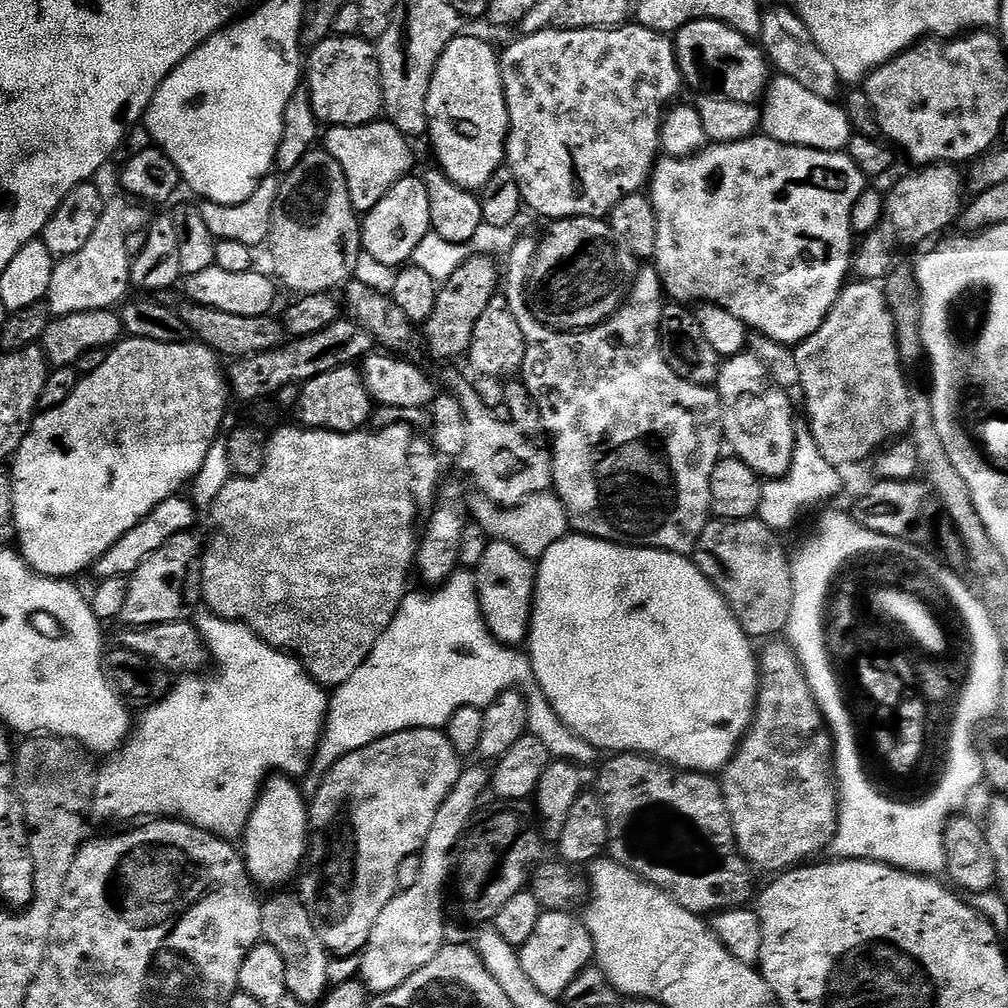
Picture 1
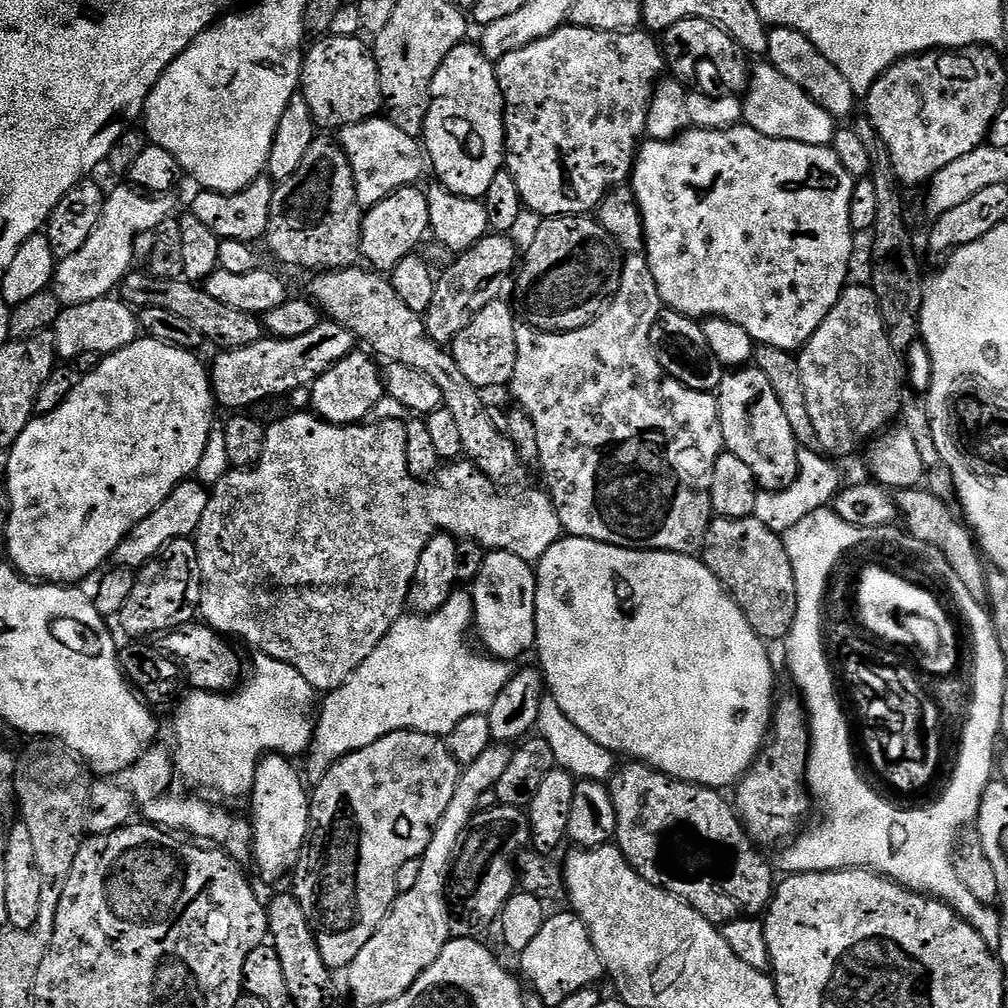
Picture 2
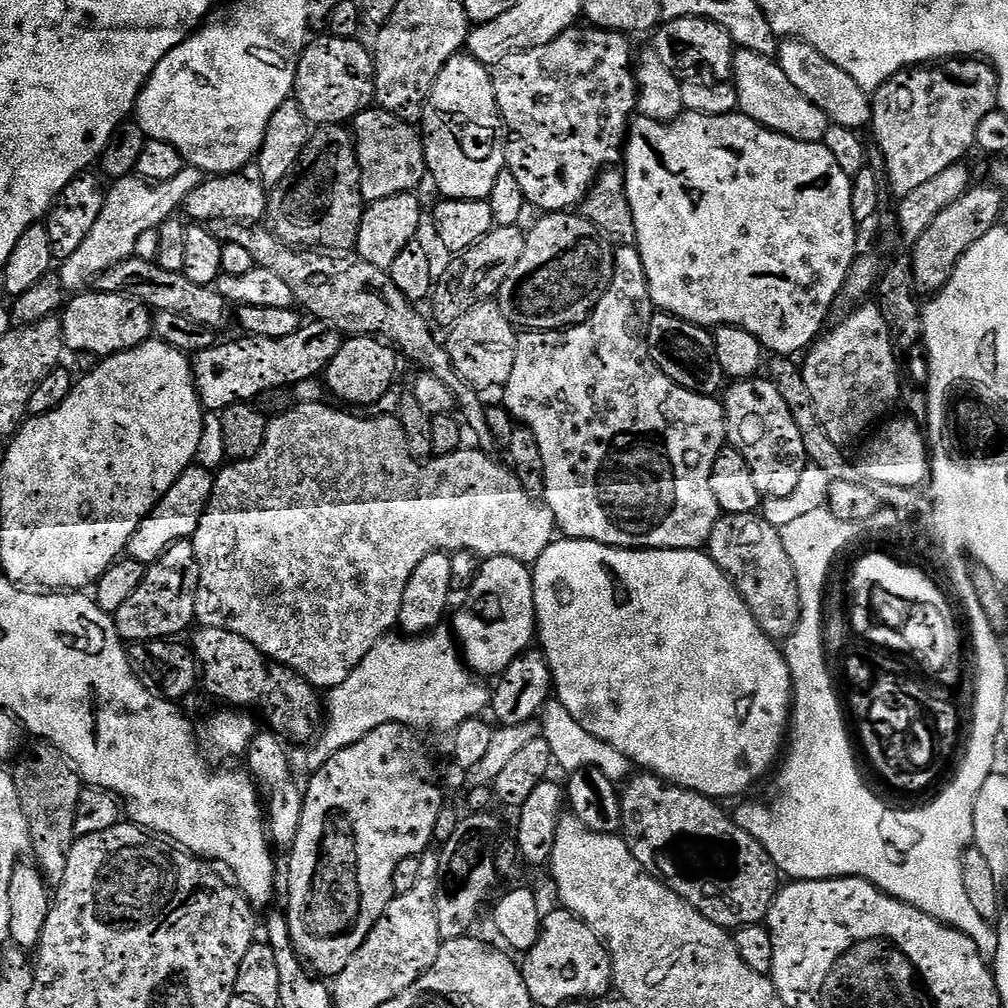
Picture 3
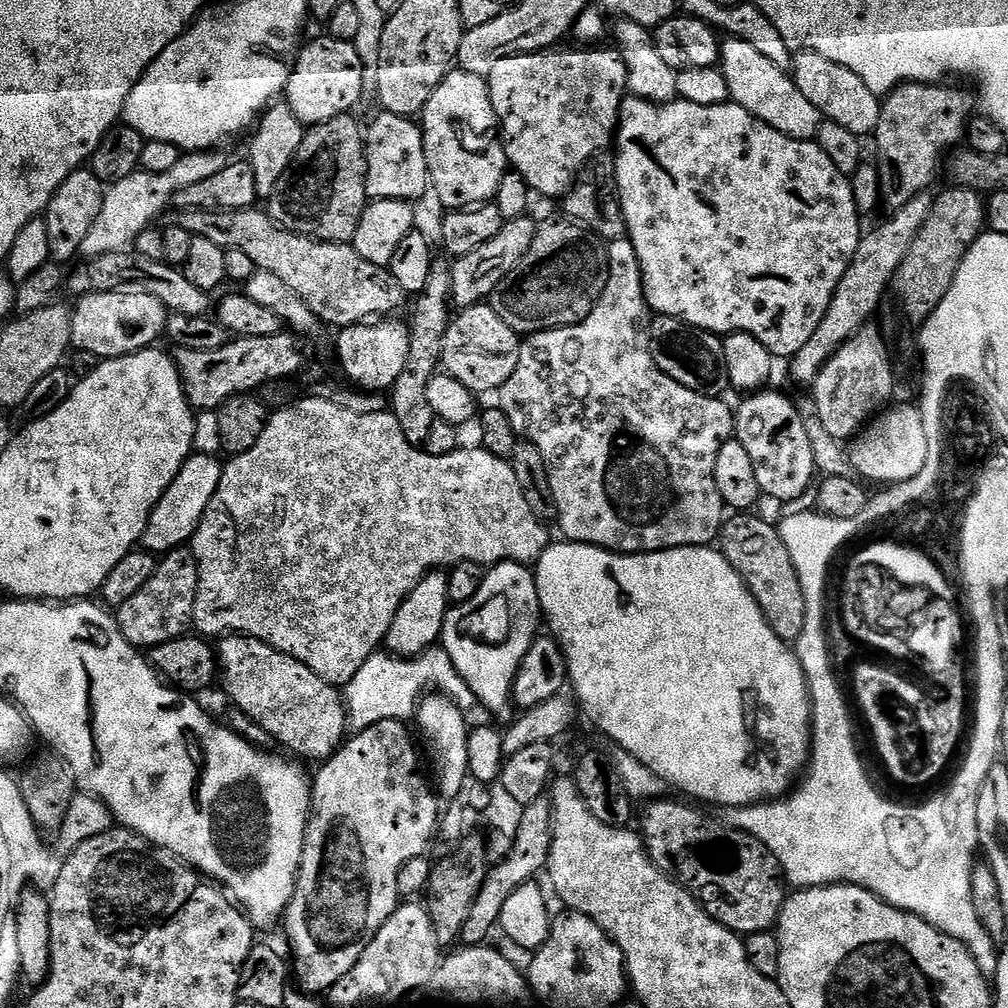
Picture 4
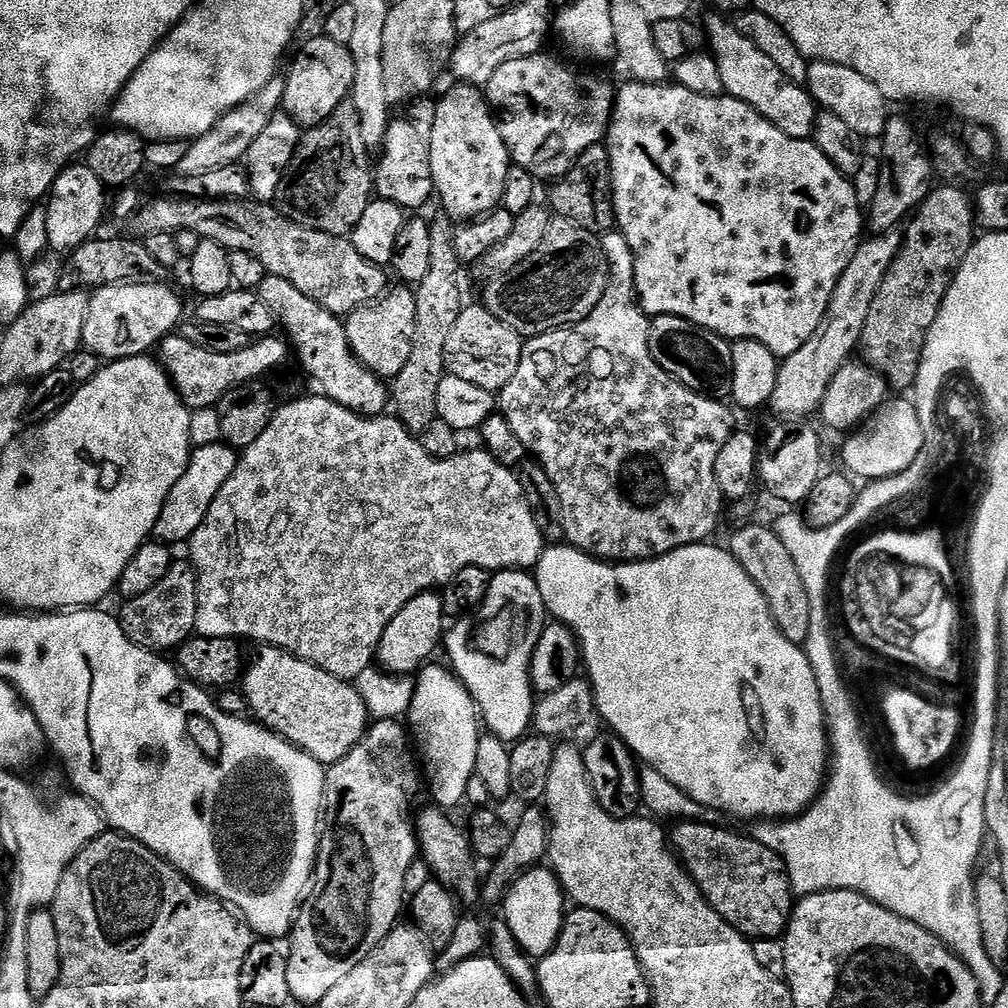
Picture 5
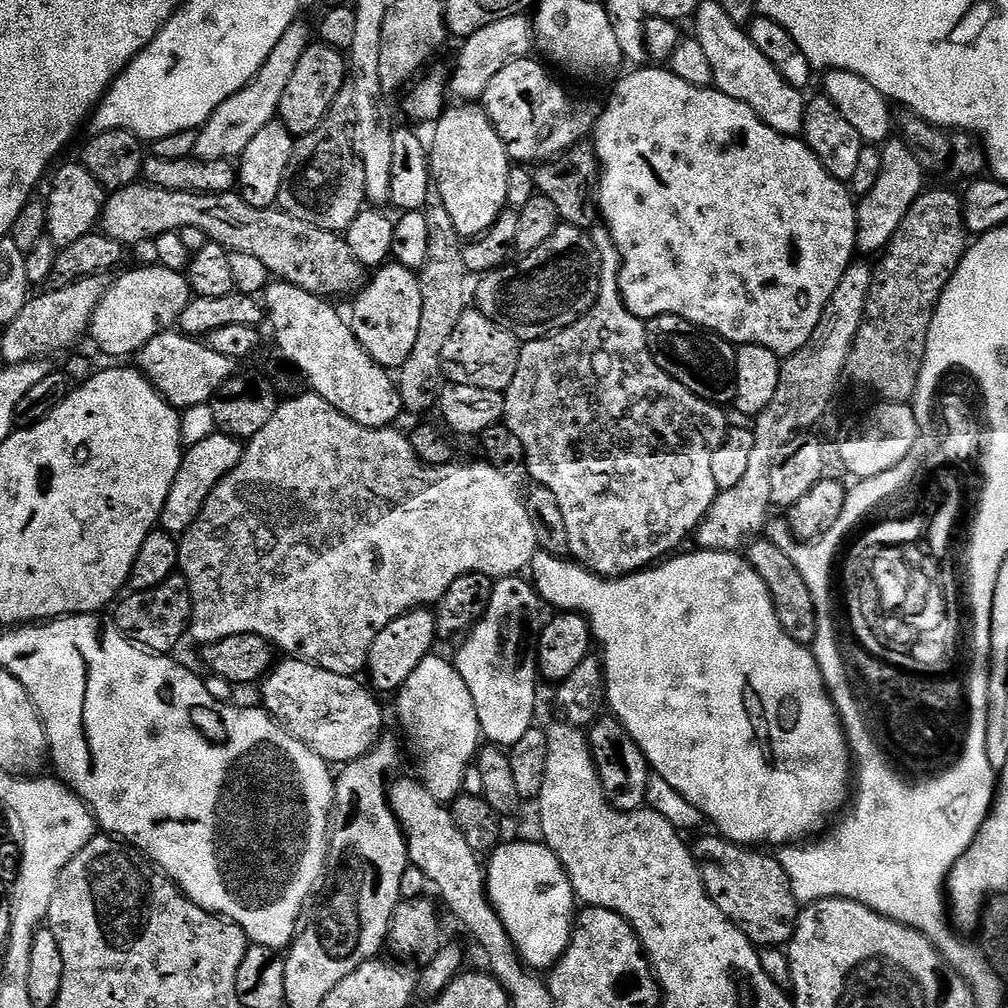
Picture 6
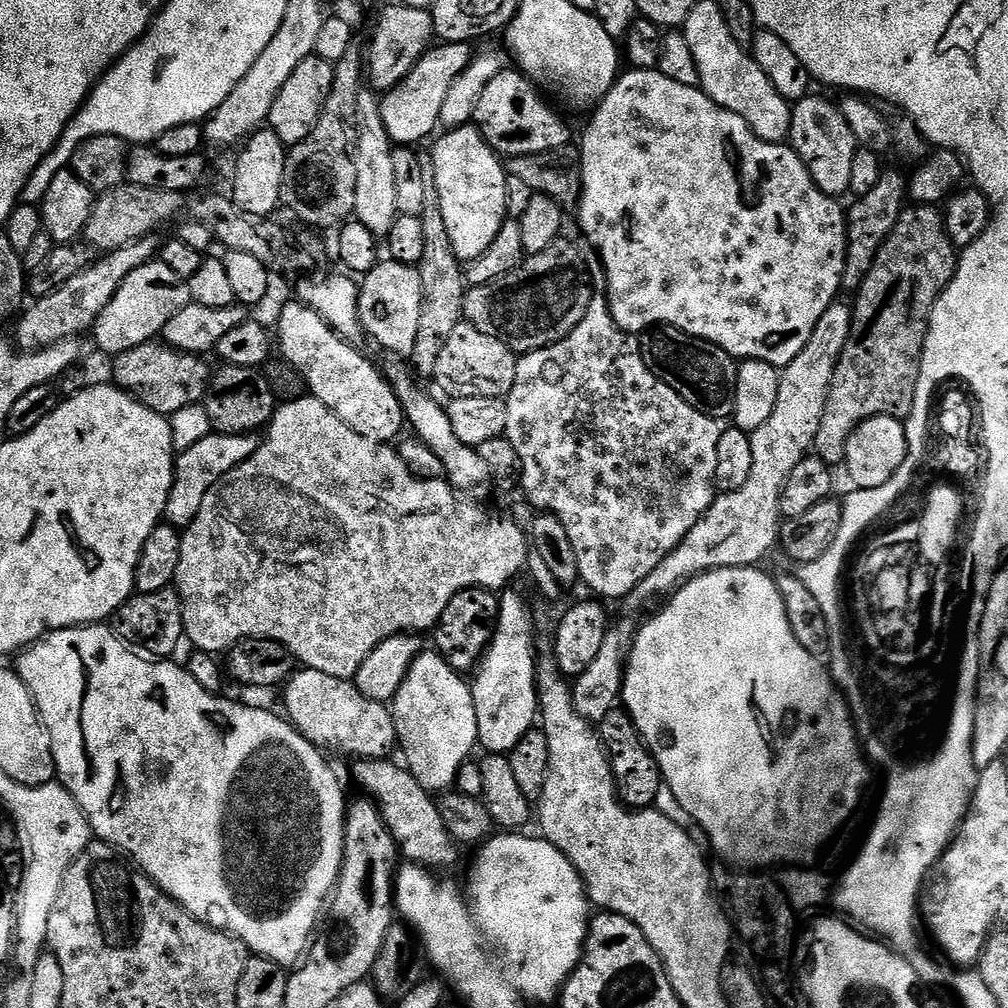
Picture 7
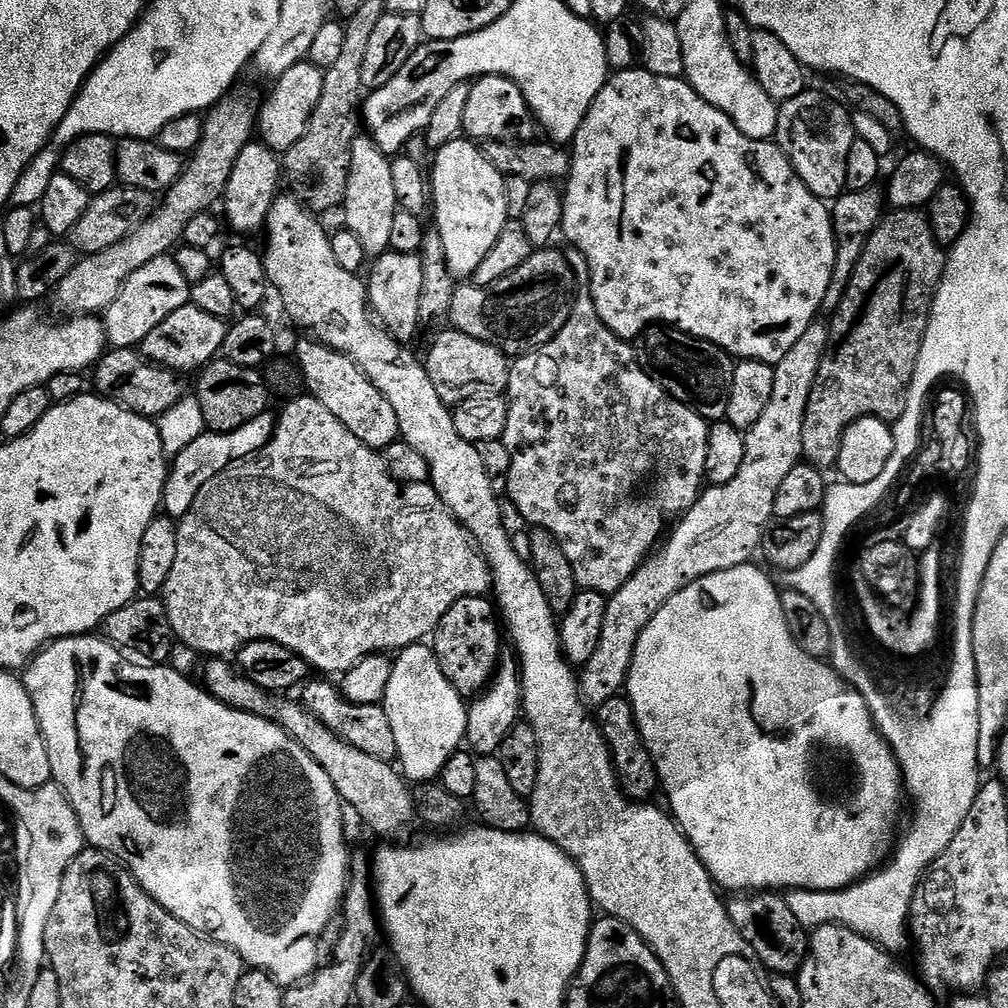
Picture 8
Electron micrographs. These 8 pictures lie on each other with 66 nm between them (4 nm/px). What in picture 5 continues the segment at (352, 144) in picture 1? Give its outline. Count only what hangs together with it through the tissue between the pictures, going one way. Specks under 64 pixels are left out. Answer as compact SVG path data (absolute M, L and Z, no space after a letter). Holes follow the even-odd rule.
M393 119L378 155L380 161L377 159L374 164L374 192L379 199L394 202L405 210L420 208L428 199L433 199L430 150L423 131L419 132L408 120Z

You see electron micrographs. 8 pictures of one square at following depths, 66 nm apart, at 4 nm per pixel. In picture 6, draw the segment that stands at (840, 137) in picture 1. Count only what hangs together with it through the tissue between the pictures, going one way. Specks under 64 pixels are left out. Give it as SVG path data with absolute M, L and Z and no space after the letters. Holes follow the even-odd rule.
M717 11L716 24L708 24L698 34L698 41L702 50L706 52L706 62L710 64L712 71L712 84L717 92L726 95L731 100L746 105L749 110L760 118L767 128L772 128L780 136L790 136L793 138L799 137L804 131L804 110L806 100L799 96L795 87L789 86L784 77L763 58L757 58L753 55L752 41L746 35L745 29L730 22L730 18L726 18L726 14L722 11Z

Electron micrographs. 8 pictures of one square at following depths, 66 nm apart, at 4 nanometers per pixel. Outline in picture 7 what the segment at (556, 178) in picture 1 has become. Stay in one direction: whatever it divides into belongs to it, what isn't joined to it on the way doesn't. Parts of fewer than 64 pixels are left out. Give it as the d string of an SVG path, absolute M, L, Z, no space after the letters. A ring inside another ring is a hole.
M505 70L494 74L494 79L488 83L486 90L482 90L474 124L489 146L501 157L542 154L565 147L569 143L568 128L564 125L563 118L540 95L541 89L519 70Z

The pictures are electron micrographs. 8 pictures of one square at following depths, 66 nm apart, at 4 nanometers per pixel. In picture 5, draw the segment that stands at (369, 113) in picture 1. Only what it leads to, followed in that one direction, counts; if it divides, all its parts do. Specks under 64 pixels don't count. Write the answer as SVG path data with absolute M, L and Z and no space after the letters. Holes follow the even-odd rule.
M317 34L313 40L308 40L300 48L300 53L292 60L292 65L288 68L288 73L283 77L286 82L284 91L284 103L282 111L293 120L294 123L302 130L316 128L324 123L338 106L342 106L352 95L354 86L354 58L346 44L334 42L328 36Z

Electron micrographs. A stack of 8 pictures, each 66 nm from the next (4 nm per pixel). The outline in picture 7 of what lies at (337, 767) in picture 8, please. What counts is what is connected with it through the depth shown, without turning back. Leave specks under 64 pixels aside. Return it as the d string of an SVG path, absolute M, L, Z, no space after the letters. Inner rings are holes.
M391 759L356 760L352 776L361 788L374 801L384 819L384 825L396 840L399 855L413 865L429 870L452 868L456 864L458 844L453 840L439 814L437 801L412 777L407 767L399 763L391 764Z

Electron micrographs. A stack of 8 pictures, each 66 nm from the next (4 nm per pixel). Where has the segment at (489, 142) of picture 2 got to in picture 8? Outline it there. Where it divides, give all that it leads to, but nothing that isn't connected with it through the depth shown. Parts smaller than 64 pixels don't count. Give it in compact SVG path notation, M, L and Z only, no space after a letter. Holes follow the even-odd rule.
M457 138L442 146L435 153L431 168L430 208L433 213L436 211L434 231L442 238L453 277L470 278L482 258L490 254L494 242L498 242L498 234L502 234L502 226L506 226L510 218L504 185L506 177L489 162L481 145L468 138Z

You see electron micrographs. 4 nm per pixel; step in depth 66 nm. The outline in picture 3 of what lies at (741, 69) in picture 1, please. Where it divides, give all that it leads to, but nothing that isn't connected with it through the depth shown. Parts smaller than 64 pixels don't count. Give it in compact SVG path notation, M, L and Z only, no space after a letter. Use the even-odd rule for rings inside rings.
M687 16L677 20L664 20L655 29L651 37L651 47L658 58L668 69L681 78L692 78L697 75L696 67L701 64L708 72L713 72L715 79L720 82L732 80L732 63L737 54L737 47L732 43L730 34L722 26L712 20L703 20L697 16Z

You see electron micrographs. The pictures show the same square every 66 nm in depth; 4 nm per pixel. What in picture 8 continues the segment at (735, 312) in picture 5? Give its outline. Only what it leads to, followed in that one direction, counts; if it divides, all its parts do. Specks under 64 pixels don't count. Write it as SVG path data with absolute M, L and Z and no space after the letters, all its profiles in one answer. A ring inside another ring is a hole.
M637 66L626 70L625 72L616 72L609 75L607 82L602 86L602 90L598 94L598 98L594 98L594 102L590 106L590 110L586 114L586 118L582 122L582 126L578 130L575 140L570 145L572 154L572 170L566 177L566 185L563 189L564 194L564 222L562 225L562 236L565 236L578 251L584 255L584 260L588 263L588 280L590 291L592 293L592 301L598 310L598 316L602 318L602 322L607 328L620 337L621 340L629 342L635 341L640 333L646 328L660 325L668 325L673 328L681 328L683 332L689 332L692 336L697 336L703 340L714 342L722 350L726 350L740 360L760 360L764 364L775 366L778 362L782 362L782 358L786 358L786 354L790 354L790 349L794 347L794 342L798 342L798 338L802 338L802 334L806 334L806 330L811 324L817 323L819 313L824 306L826 298L826 290L830 290L830 278L834 274L834 266L836 265L836 231L832 225L832 213L829 205L825 201L820 200L806 186L806 182L802 182L802 178L798 176L794 170L794 166L788 161L788 155L781 150L779 143L772 140L751 140L746 134L742 134L742 130L738 128L722 110L718 110L714 106L710 106L710 102L706 102L699 96L687 82L687 79L675 76L674 78L662 78L658 74L648 71L643 66Z

